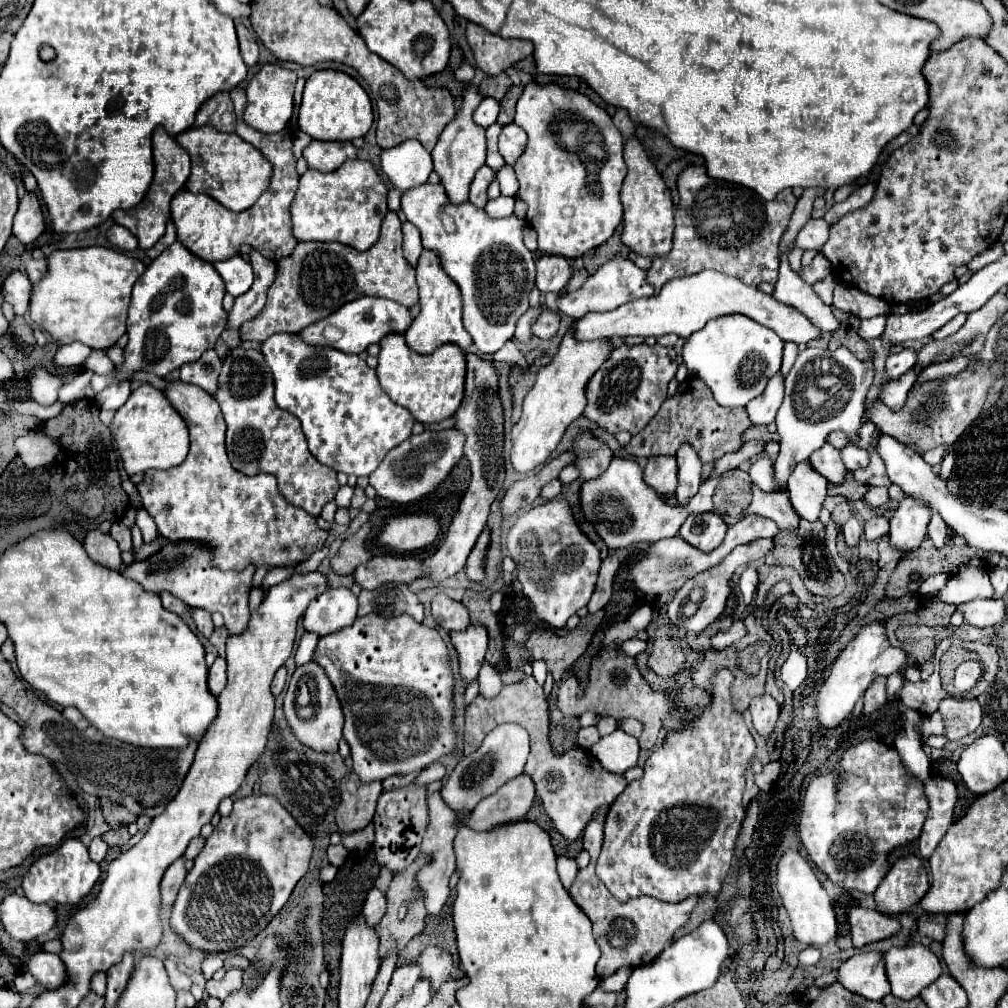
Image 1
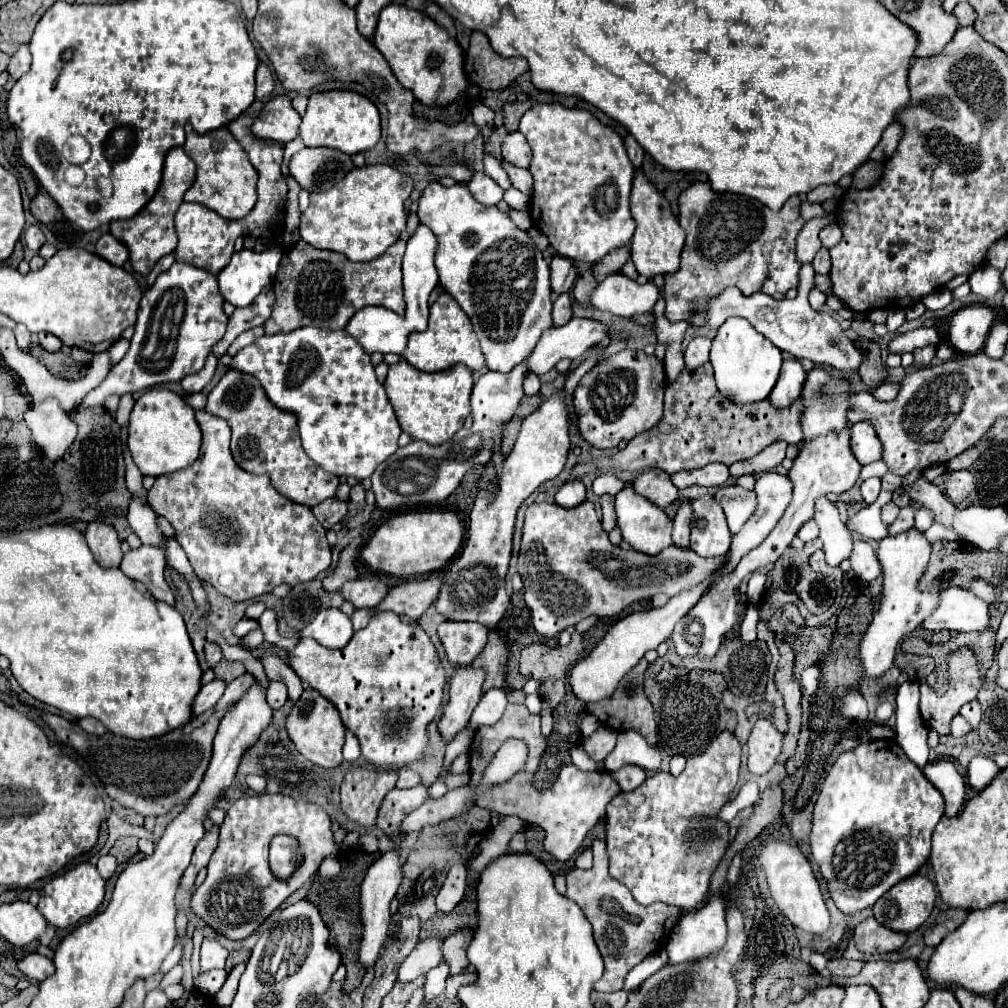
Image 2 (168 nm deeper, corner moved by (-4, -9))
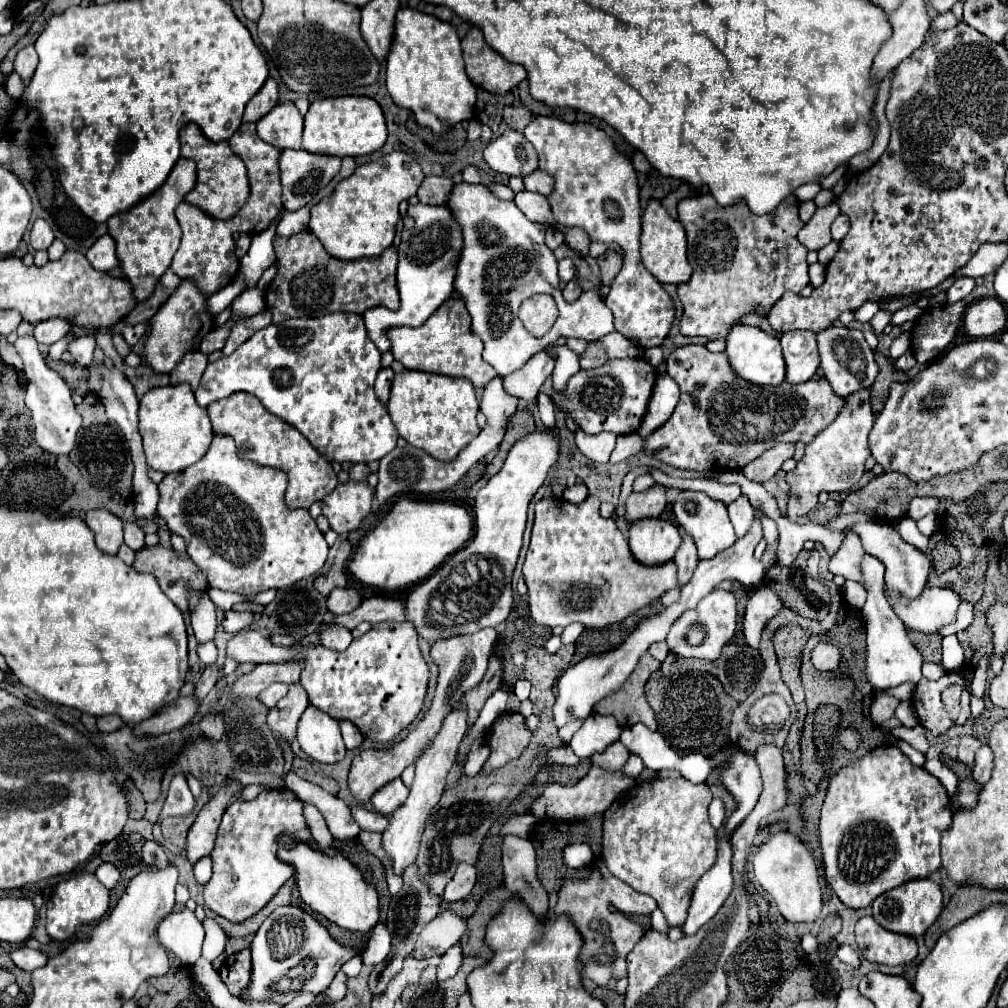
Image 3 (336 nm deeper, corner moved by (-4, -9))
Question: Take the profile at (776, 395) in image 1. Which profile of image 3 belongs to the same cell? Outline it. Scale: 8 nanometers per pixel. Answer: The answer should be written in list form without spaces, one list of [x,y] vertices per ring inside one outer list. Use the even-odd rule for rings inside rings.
[[[787,332],[781,336],[787,362],[787,382],[807,382],[819,368],[819,352],[813,332]]]

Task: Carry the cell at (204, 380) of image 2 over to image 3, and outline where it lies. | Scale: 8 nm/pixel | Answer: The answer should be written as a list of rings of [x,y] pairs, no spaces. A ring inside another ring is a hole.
[[[193,350],[193,352],[187,352],[179,366],[175,366],[175,370],[169,372],[169,380],[171,384],[179,384],[179,382],[189,382],[191,388],[195,390],[199,386],[199,380],[205,372],[205,366],[207,366],[207,356],[199,350]]]

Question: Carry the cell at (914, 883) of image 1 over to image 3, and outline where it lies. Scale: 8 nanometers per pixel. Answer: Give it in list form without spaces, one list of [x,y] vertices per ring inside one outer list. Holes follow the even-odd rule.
[[[929,878],[911,880],[911,882],[905,882],[897,888],[891,888],[885,894],[881,894],[871,904],[871,908],[873,908],[875,922],[881,924],[885,930],[891,930],[895,934],[905,934],[905,936],[923,936],[943,910],[943,892],[941,892],[939,884],[935,884]]]

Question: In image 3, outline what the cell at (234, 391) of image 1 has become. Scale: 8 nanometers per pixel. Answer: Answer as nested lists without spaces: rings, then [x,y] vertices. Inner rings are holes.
[[[237,392],[225,400],[213,402],[207,410],[215,434],[231,436],[243,460],[251,460],[257,466],[277,468],[287,474],[289,482],[285,490],[285,504],[291,510],[309,508],[337,486],[337,476],[331,464],[307,442],[307,438],[303,438],[303,434],[299,434],[293,426],[287,426],[287,422],[281,422],[281,418],[275,418],[275,414],[267,412],[265,406],[251,394]]]

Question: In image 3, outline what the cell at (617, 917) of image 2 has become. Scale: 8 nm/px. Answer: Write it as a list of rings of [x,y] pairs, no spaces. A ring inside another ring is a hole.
[[[597,860],[593,864],[593,872],[587,880],[567,882],[557,896],[559,900],[555,906],[555,916],[567,914],[583,936],[583,948],[579,954],[579,960],[583,964],[583,980],[591,980],[597,986],[607,986],[611,978],[625,978],[625,958],[643,936],[643,930],[637,922],[633,922],[633,916],[641,912],[653,912],[657,908],[657,902],[651,896],[635,892],[631,886],[615,878],[603,860]]]

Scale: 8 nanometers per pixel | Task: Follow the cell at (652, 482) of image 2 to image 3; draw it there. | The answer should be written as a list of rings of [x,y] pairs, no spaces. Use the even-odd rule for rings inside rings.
[[[653,486],[645,492],[631,492],[625,502],[625,518],[627,522],[657,518],[665,508],[665,486]]]

